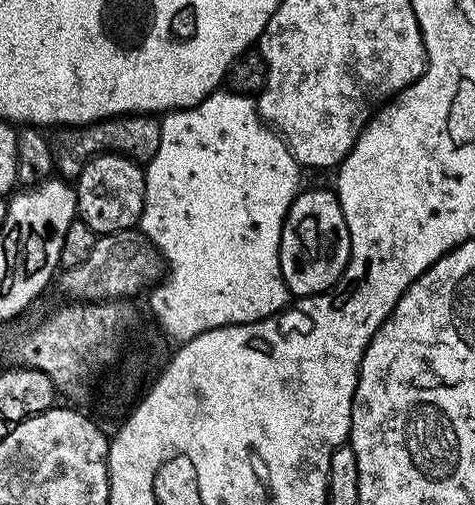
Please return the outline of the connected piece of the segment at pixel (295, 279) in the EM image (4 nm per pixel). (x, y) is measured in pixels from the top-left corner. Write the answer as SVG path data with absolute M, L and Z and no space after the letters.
M331 189L297 193L282 224L280 267L289 295L297 299L324 294L344 275L350 260L350 232L342 216L340 200Z

